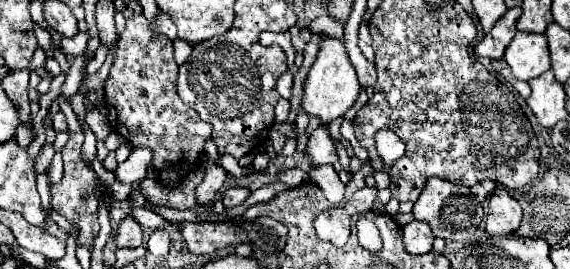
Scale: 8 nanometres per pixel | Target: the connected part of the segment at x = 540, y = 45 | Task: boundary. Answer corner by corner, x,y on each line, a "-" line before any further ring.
517,31
503,59
519,81
529,81
551,69
547,39
535,33

